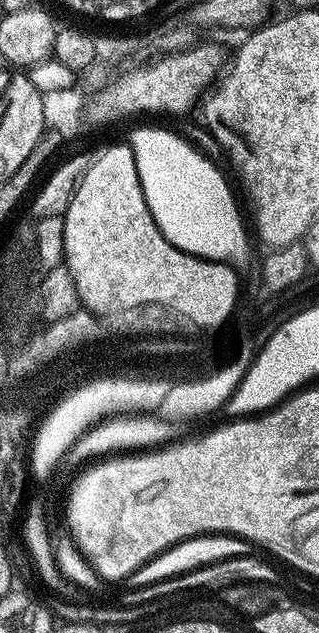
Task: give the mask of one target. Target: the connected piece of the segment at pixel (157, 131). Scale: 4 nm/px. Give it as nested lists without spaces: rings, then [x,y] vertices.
[[[135,128],[129,139],[131,153],[139,167],[139,181],[143,184],[143,197],[149,206],[155,225],[163,231],[163,237],[182,252],[198,256],[206,261],[218,260],[228,266],[243,264],[247,260],[247,232],[239,217],[239,208],[231,197],[227,180],[194,148],[186,144],[175,132],[163,128]]]

